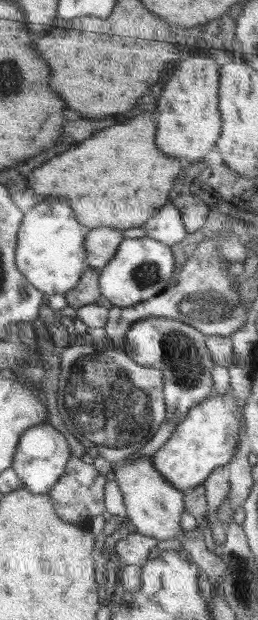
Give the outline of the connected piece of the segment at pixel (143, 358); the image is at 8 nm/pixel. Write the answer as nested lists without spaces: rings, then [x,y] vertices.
[[[147,317],[130,326],[125,333],[125,352],[128,357],[144,367],[158,369],[164,378],[163,394],[167,405],[164,422],[178,425],[188,415],[189,409],[210,396],[213,386],[211,376],[215,363],[205,344],[204,332],[177,319]]]

